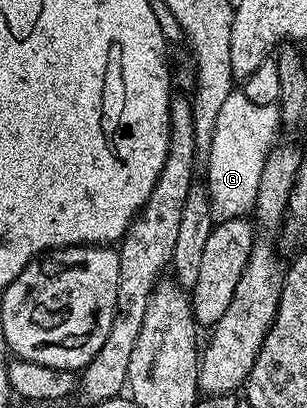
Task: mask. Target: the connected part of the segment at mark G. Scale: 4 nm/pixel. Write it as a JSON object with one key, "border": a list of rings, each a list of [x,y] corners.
{"border":[[[233,88],[228,99],[221,104],[220,115],[217,116],[216,127],[214,128],[214,134],[211,137],[210,152],[205,159],[205,165],[207,165],[207,186],[205,185],[205,192],[210,200],[210,216],[213,224],[223,223],[225,220],[229,219],[246,217],[254,209],[257,190],[260,187],[261,174],[264,171],[265,160],[267,159],[268,152],[274,149],[274,146],[278,141],[276,138],[278,132],[281,132],[280,123],[281,113],[276,105],[254,105],[248,100],[241,88]]]}

